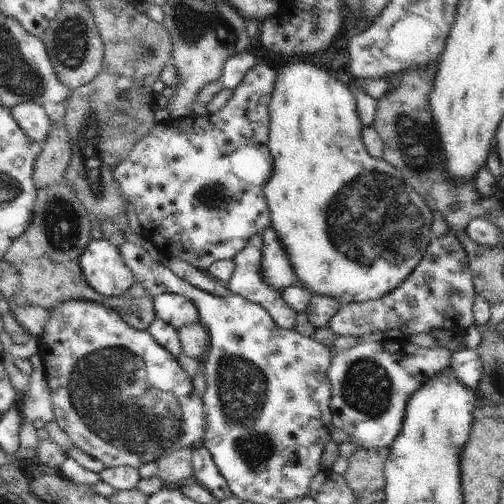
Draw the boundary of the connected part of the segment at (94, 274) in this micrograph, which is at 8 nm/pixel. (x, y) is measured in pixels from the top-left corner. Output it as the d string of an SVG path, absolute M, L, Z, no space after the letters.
M107 239L91 241L79 258L87 283L101 295L122 297L137 282L133 272L122 260L118 247Z

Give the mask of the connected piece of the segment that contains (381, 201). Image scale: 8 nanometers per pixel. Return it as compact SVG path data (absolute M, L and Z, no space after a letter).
M290 60L290 64L286 64L282 70L277 72L277 81L269 104L269 115L271 123L266 144L273 156L274 166L272 176L263 191L270 209L271 228L277 232L277 237L286 251L289 263L293 266L297 278L296 283L307 288L313 295L335 298L344 306L350 303L373 301L398 288L399 284L410 276L410 273L422 260L427 246L435 239L431 229L433 212L427 200L422 195L416 194L416 190L404 182L404 176L398 168L390 166L390 163L383 158L377 159L370 156L366 150L362 138L364 125L356 111L352 84L346 85L326 72L326 69L312 66L308 62Z

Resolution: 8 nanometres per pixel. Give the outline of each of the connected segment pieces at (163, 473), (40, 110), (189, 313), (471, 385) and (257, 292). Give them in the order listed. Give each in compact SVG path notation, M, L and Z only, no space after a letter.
M184 447L172 454L157 460L159 464L158 476L164 481L165 488L173 488L174 484L190 479L193 475L193 450L196 448Z
M32 101L23 102L11 108L11 115L31 139L39 143L45 142L51 121L42 105Z
M162 293L153 297L155 315L177 331L183 326L198 323L199 312L196 305L185 296L178 293Z
M462 349L451 354L453 376L469 389L475 390L479 386L484 367L479 354L474 349Z
M254 235L247 243L246 246L233 258L235 269L230 280L226 283L231 293L243 296L252 302L260 304L265 308L272 320L284 330L292 331L296 325L297 312L290 308L286 301L282 298L282 291L275 291L271 289L262 278L261 275L261 260L264 248L264 239L262 235Z

